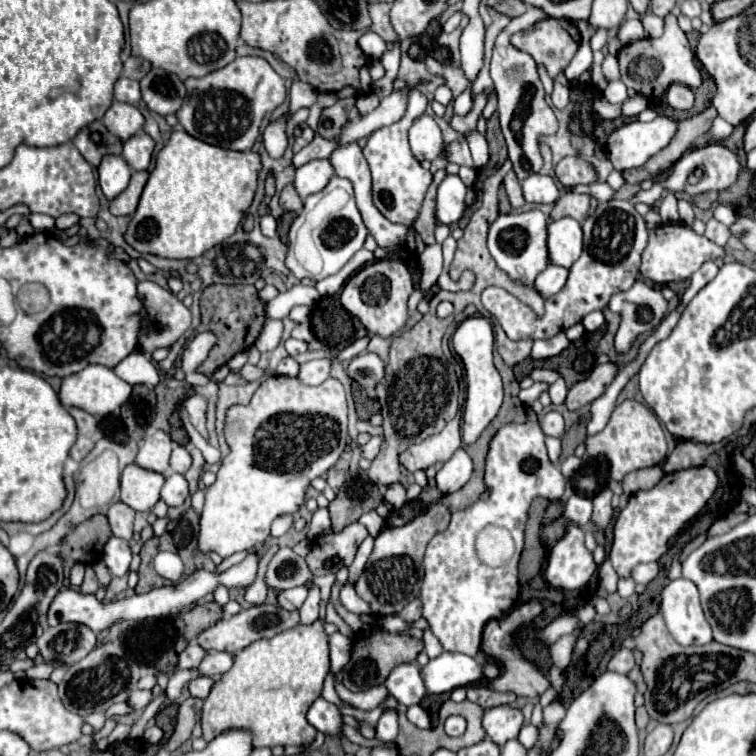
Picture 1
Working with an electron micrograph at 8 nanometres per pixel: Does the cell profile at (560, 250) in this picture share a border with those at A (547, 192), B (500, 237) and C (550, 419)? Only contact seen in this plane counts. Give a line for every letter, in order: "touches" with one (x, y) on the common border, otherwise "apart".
A: apart
B: touches (547, 240)
C: apart

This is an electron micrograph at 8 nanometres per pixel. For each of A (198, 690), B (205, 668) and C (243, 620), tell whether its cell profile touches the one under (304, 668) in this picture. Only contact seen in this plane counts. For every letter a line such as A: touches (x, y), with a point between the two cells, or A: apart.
A: touches (211, 688)
B: touches (229, 668)
C: touches (266, 638)

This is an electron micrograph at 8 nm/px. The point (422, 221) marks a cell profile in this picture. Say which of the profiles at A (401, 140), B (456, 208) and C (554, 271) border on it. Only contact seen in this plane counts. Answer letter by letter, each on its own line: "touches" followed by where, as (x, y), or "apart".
A: touches (423, 200)
B: touches (436, 199)
C: apart

